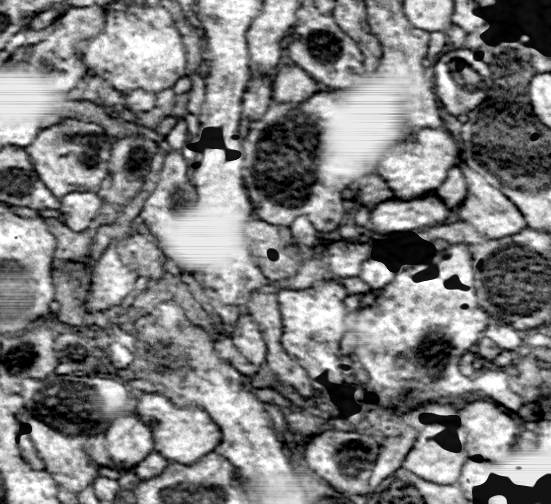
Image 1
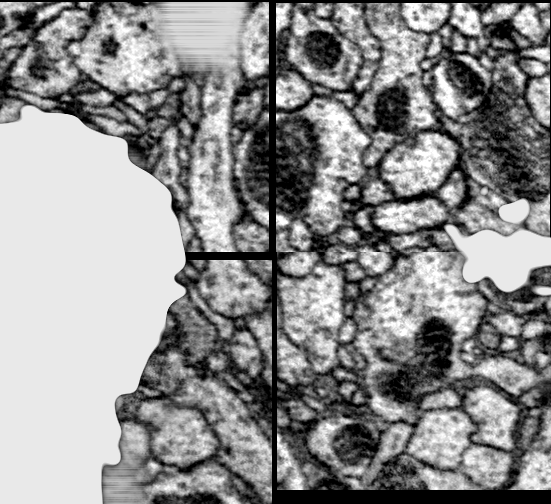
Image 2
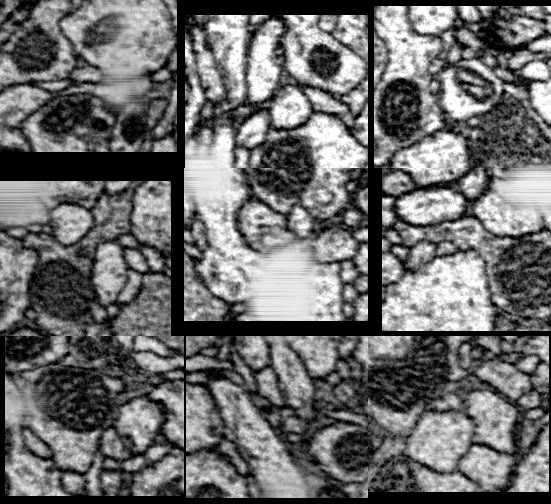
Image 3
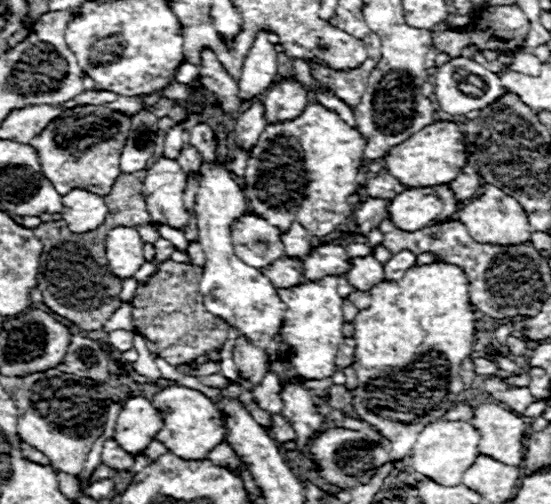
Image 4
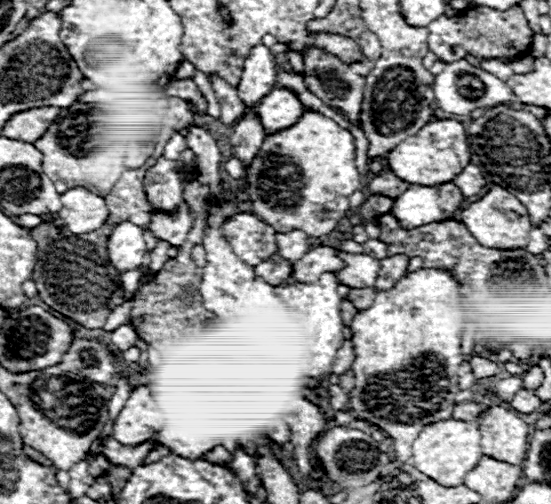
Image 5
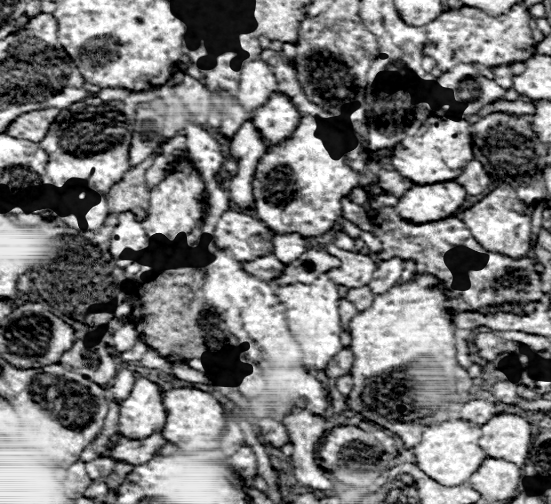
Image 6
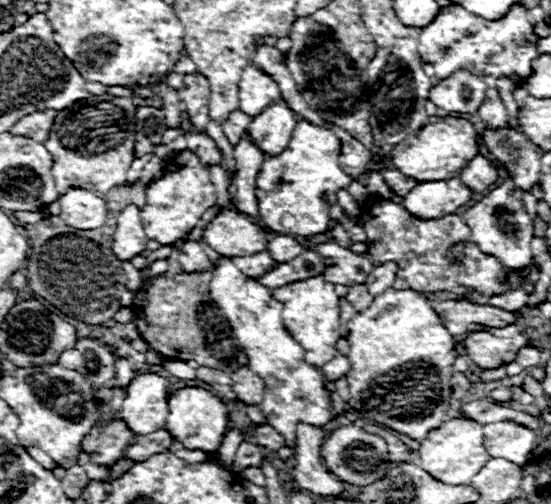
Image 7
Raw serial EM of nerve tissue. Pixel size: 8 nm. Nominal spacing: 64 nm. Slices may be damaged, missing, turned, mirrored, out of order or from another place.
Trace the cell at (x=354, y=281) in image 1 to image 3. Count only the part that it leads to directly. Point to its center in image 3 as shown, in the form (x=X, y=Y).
(x=349, y=274)

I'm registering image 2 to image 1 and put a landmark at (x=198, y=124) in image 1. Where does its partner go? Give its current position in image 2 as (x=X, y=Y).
(x=191, y=126)

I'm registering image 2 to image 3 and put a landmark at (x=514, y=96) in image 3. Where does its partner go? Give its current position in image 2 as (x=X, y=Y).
(x=506, y=93)

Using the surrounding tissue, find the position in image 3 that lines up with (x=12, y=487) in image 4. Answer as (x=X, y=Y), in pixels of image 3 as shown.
(x=17, y=479)

